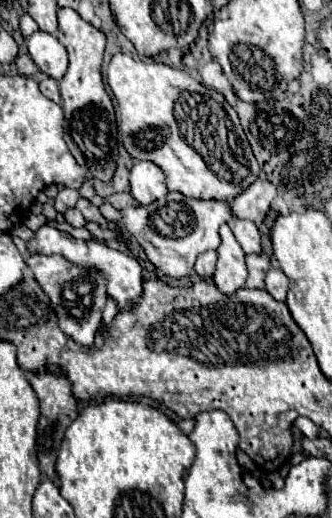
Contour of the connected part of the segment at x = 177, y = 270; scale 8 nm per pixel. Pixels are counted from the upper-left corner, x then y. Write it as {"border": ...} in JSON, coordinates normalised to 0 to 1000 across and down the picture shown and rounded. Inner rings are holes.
{"border":[[[509,373],[497,396],[455,392],[455,396],[395,396],[383,403],[346,403],[334,392],[310,392],[298,400],[304,415],[328,427],[364,431],[395,458],[431,477],[443,500],[467,512],[473,523],[497,527],[515,539],[545,539],[581,527],[587,500],[630,481],[654,481],[666,461],[654,458],[654,442],[666,431],[684,431],[696,423],[690,392],[678,388],[593,388],[593,384],[557,384],[545,373]],[[563,400],[587,411],[587,434],[581,423],[563,415]],[[443,461],[455,473],[443,473]]]}

